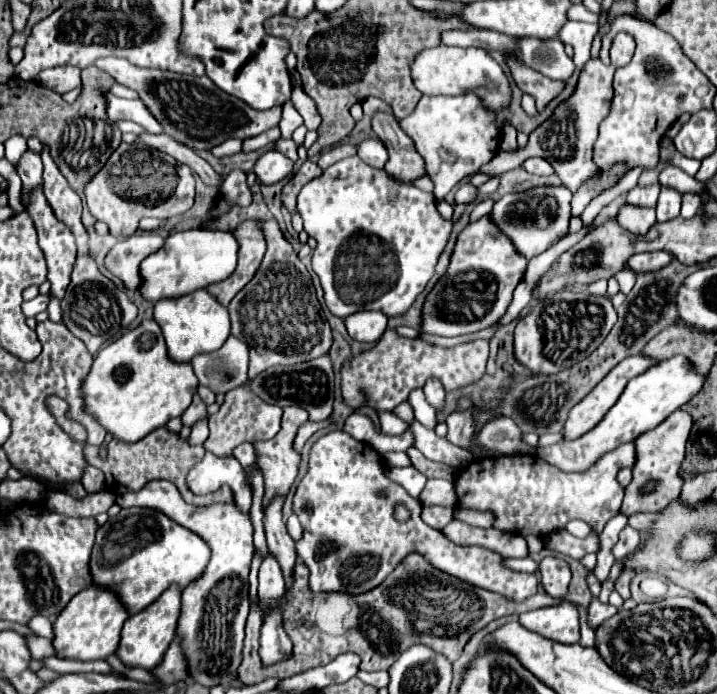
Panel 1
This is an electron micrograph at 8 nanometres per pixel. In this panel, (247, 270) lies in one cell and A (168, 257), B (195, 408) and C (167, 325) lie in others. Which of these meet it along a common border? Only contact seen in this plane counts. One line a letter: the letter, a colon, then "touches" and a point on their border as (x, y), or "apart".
A: touches (236, 261)
B: apart
C: touches (215, 298)

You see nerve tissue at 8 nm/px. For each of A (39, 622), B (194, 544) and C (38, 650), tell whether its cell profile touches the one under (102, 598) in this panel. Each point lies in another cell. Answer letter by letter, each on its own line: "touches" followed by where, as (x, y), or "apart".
A: touches (52, 631)
B: touches (114, 594)
C: touches (52, 647)

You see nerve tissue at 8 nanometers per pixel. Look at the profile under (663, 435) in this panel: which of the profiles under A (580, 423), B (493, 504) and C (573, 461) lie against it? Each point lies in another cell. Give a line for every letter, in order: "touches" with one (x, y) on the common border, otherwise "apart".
A: apart
B: touches (634, 455)
C: touches (656, 425)

